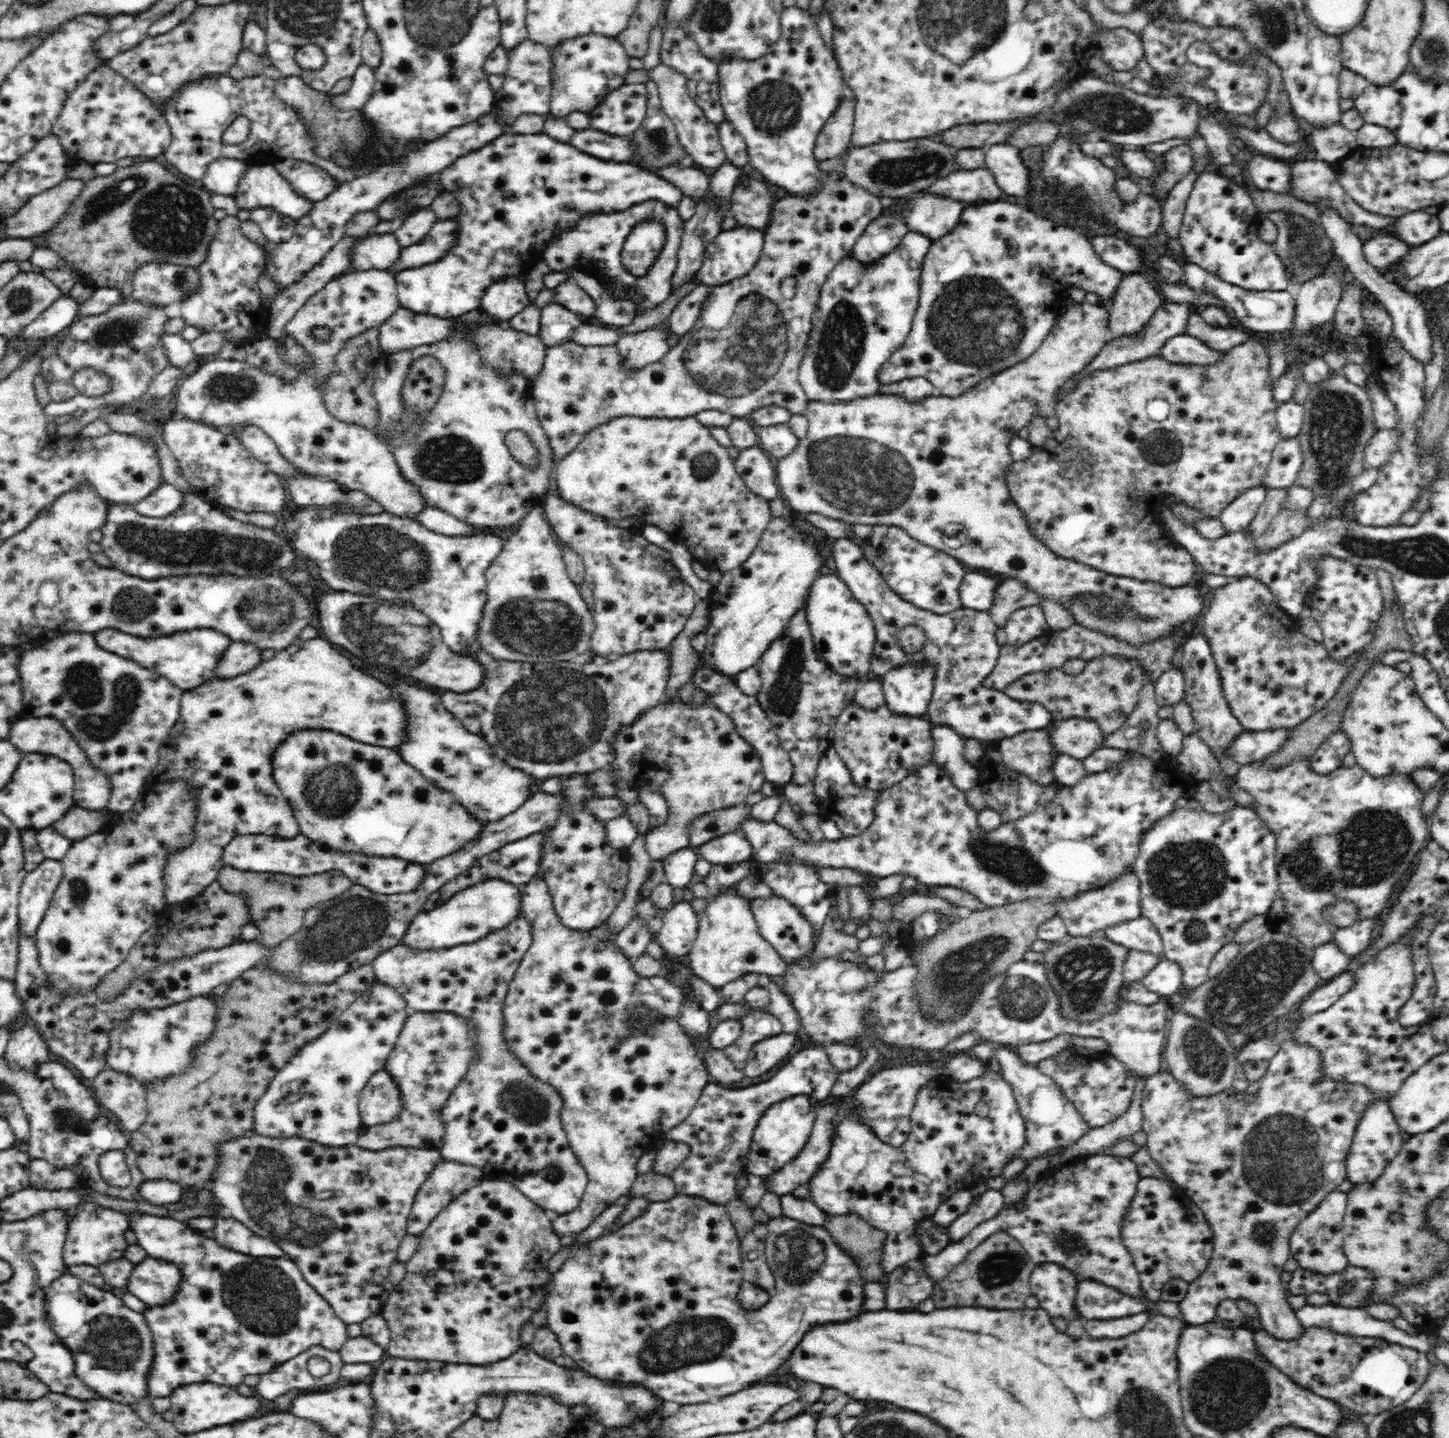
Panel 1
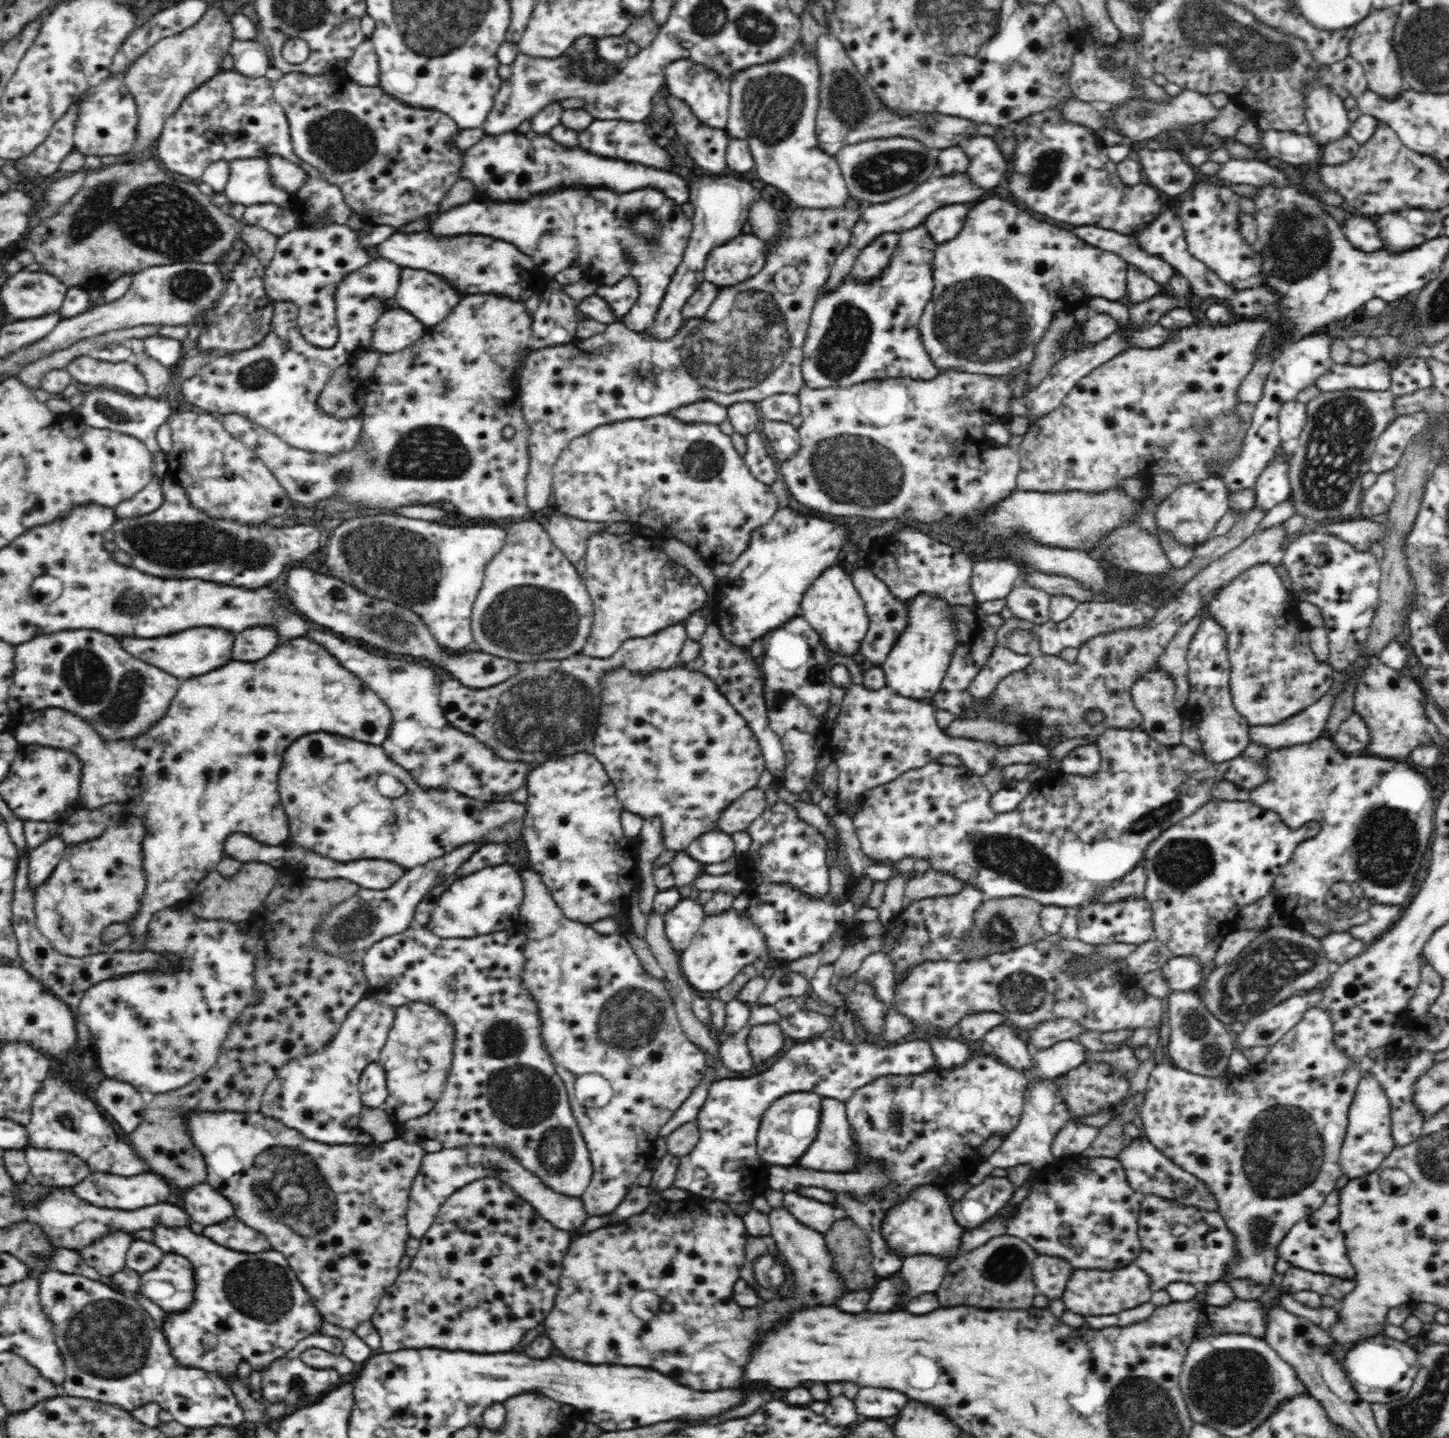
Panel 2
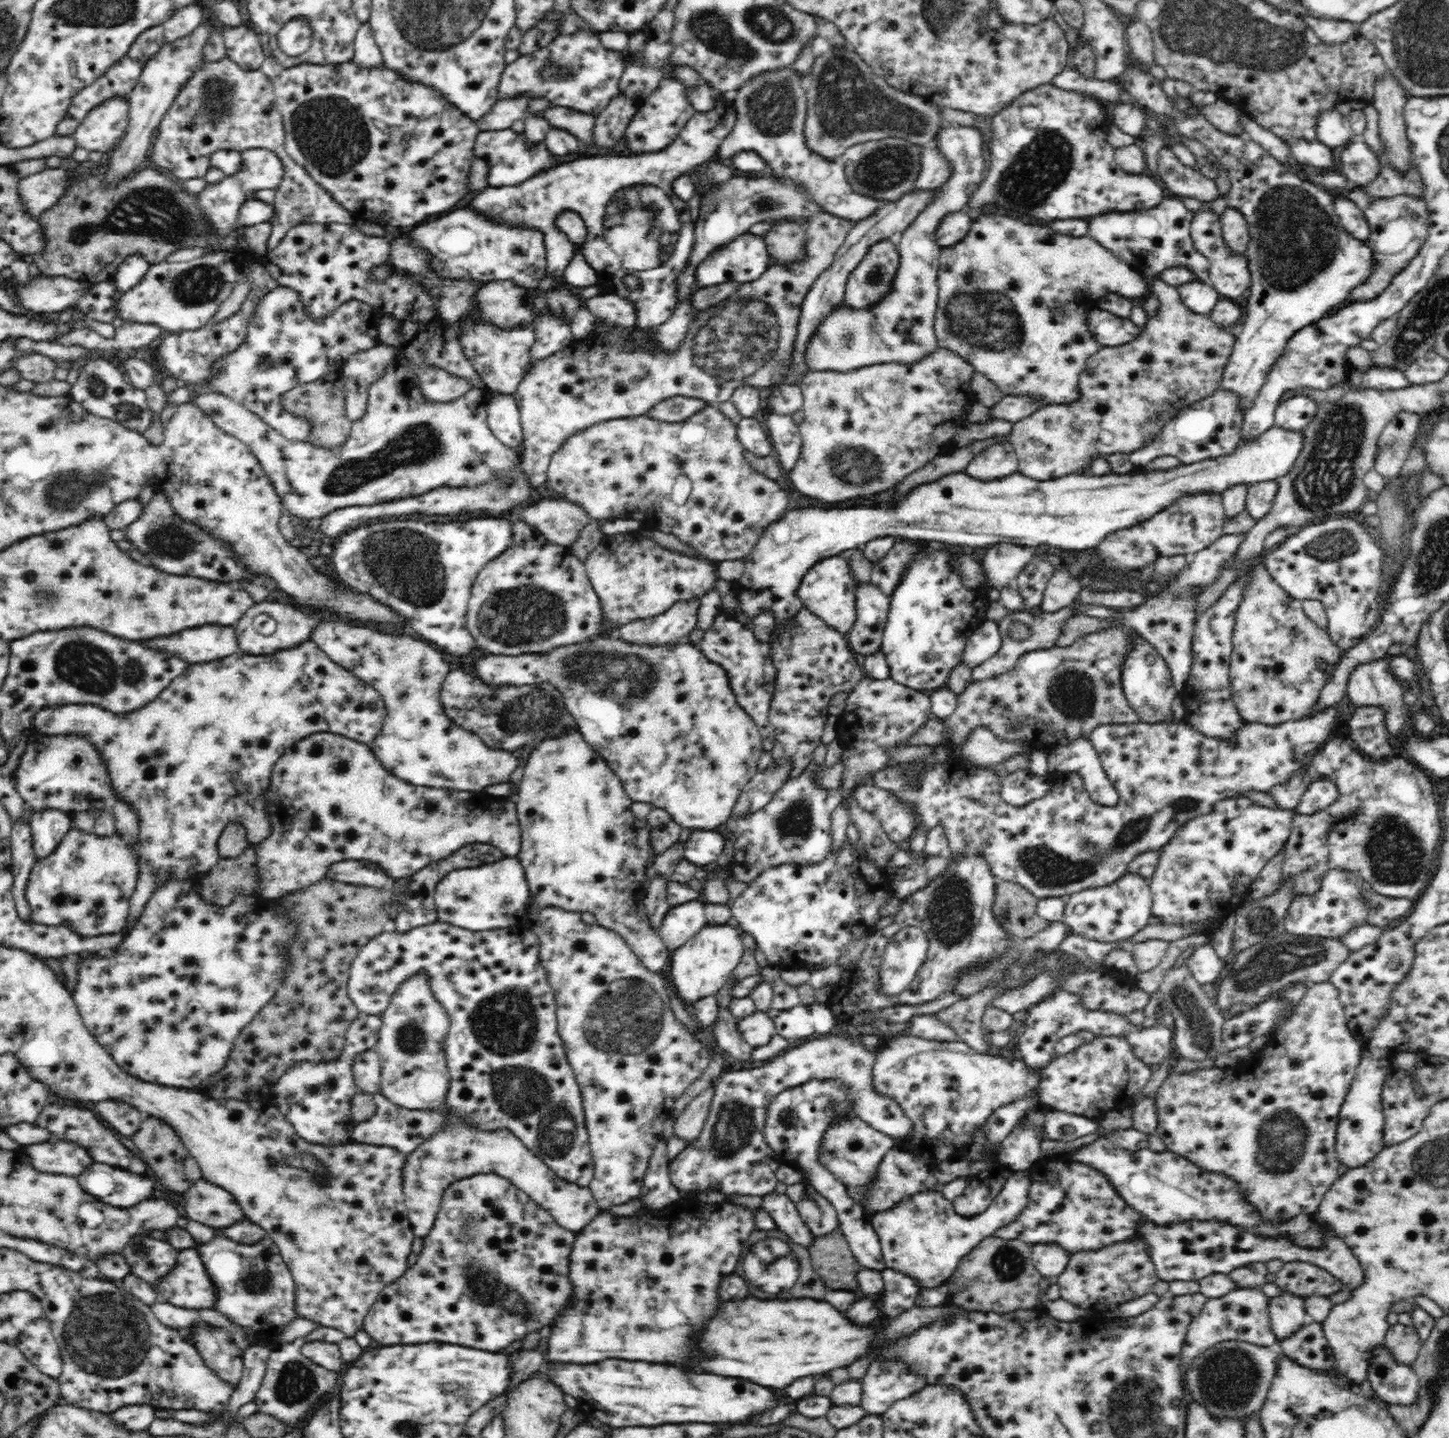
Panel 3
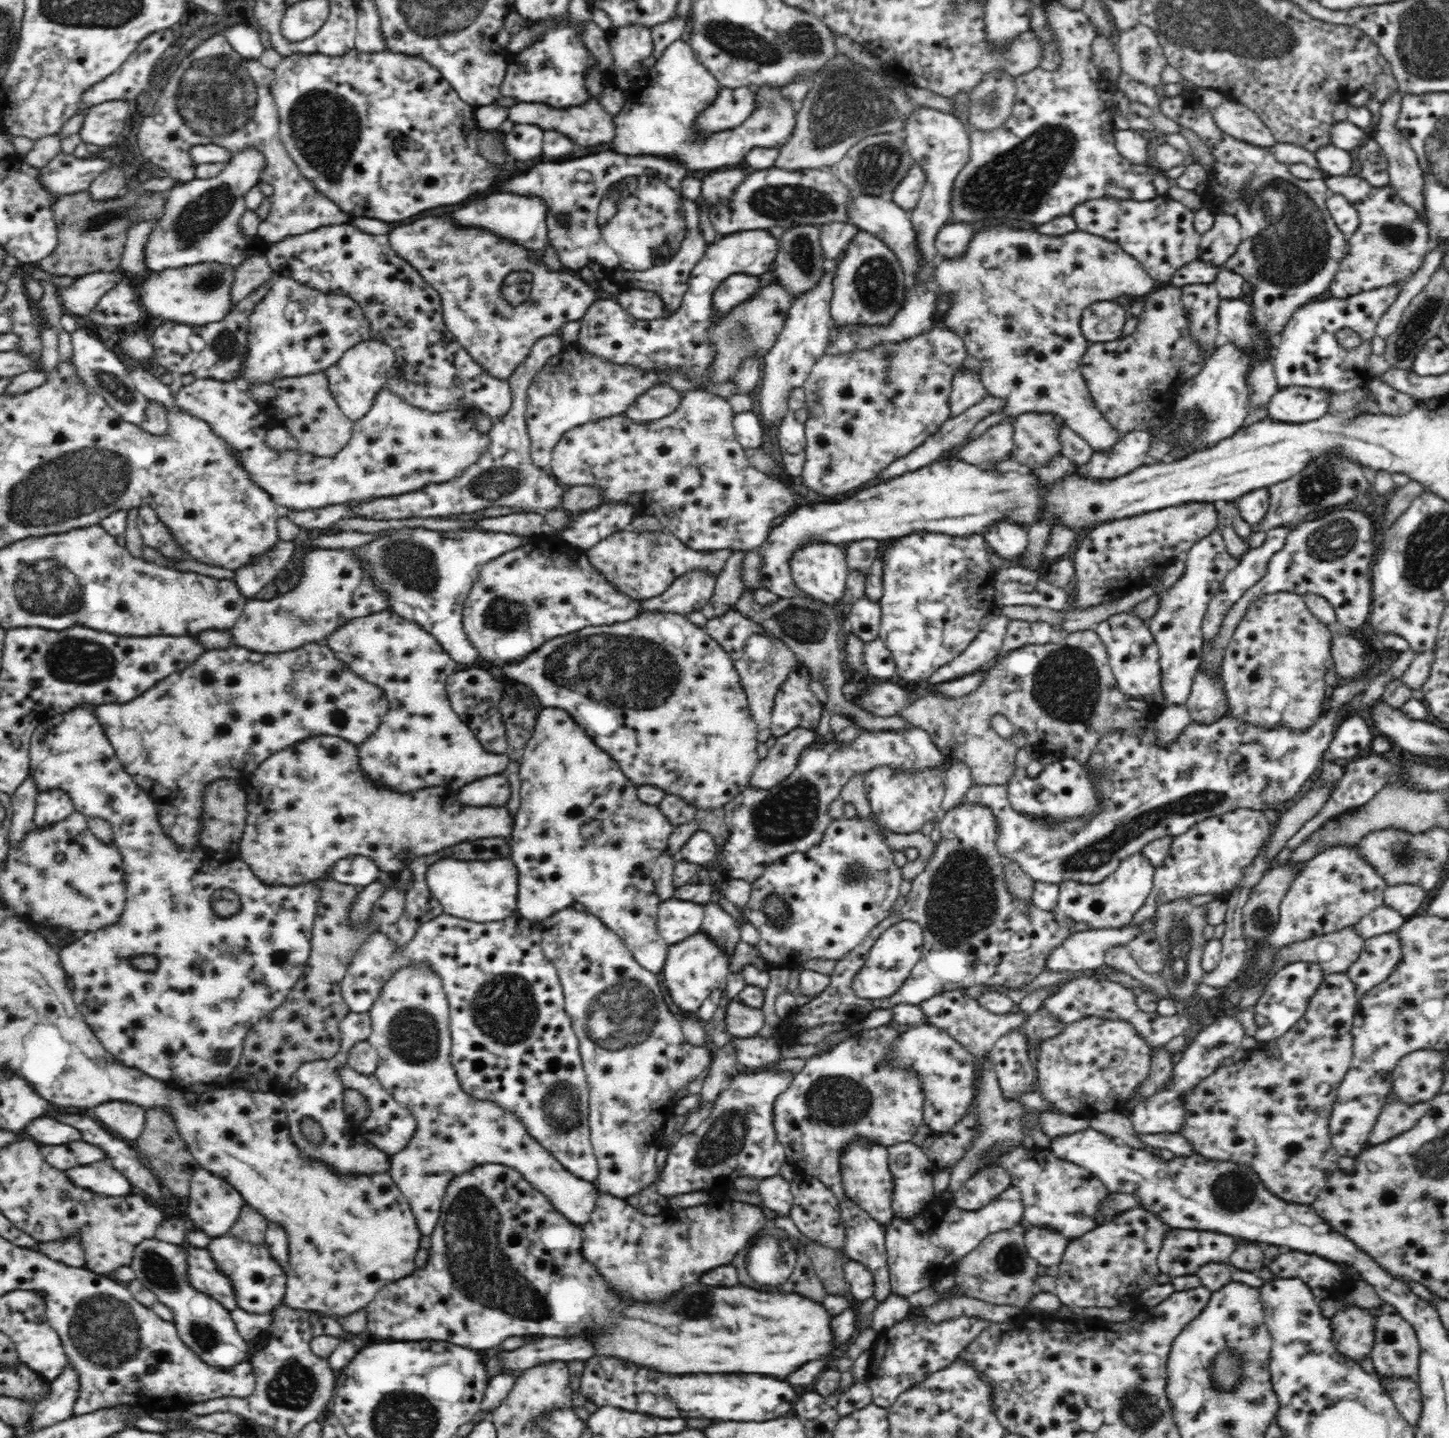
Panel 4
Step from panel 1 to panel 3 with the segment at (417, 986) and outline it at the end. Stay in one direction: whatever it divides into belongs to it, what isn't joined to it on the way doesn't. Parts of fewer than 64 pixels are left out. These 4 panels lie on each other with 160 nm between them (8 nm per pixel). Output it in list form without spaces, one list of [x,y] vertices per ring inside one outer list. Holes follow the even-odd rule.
[[[440,921],[429,925],[417,926],[408,930],[408,932],[400,932],[399,930],[393,932],[381,931],[380,934],[371,938],[360,948],[355,959],[351,962],[347,983],[348,994],[360,1013],[380,1015],[387,1009],[395,990],[412,975],[425,975],[428,978],[429,987],[433,991],[434,998],[446,1009],[450,1018],[449,1033],[443,1042],[444,1050],[446,1050],[446,1060],[448,1060],[448,1070],[450,1070],[450,1094],[445,1098],[446,1102],[450,1102],[450,1110],[446,1110],[446,1108],[444,1110],[408,1110],[400,1108],[398,1105],[393,1105],[381,1092],[375,1092],[372,1095],[376,1106],[375,1115],[367,1119],[367,1122],[353,1124],[350,1128],[349,1134],[352,1134],[352,1138],[356,1140],[356,1143],[390,1146],[391,1149],[397,1149],[399,1153],[408,1156],[414,1150],[418,1150],[423,1143],[426,1143],[444,1124],[470,1124],[472,1122],[474,1128],[481,1128],[482,1131],[508,1130],[511,1134],[516,1135],[534,1155],[540,1156],[546,1163],[546,1166],[549,1166],[550,1170],[553,1170],[560,1179],[564,1179],[565,1182],[573,1183],[576,1186],[589,1187],[590,1182],[593,1180],[594,1164],[592,1152],[589,1148],[589,1136],[585,1126],[584,1110],[582,1110],[581,1089],[577,1085],[576,1075],[572,1070],[573,1067],[568,1064],[569,1059],[566,1060],[564,1043],[561,1035],[558,1034],[557,1005],[554,1002],[553,987],[549,985],[548,974],[544,971],[544,967],[540,965],[536,935],[528,929],[522,930],[522,928],[518,927],[518,924],[503,929],[470,931],[441,923]]]

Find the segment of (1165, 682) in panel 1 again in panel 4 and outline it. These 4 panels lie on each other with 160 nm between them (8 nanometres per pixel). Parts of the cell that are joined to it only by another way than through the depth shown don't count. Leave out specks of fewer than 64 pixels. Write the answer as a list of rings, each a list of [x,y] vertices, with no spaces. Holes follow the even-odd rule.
[[[1120,613],[1110,616],[1094,630],[1106,645],[1109,657],[1109,667],[1117,681],[1117,687],[1126,698],[1129,708],[1143,713],[1149,720],[1155,719],[1166,706],[1162,688],[1162,668],[1160,654],[1150,629],[1146,622],[1132,613]]]

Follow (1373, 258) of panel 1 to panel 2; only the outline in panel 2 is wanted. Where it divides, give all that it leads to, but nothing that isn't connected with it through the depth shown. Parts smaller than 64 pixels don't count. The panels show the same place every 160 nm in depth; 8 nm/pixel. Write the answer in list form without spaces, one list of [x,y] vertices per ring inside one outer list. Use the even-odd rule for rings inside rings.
[[[1347,214],[1344,226],[1348,231],[1347,240],[1361,251],[1380,251],[1383,248],[1382,238],[1379,238],[1378,228],[1369,218],[1360,214]]]

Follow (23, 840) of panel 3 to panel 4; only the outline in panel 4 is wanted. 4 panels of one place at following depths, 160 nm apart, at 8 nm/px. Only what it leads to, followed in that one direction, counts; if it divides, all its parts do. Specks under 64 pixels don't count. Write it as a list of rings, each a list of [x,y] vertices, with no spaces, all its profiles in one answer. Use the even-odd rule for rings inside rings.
[[[27,776],[24,784],[20,785],[16,792],[11,796],[13,814],[11,818],[11,829],[9,832],[9,845],[14,847],[22,840],[31,828],[34,828],[33,816],[38,796],[38,789]]]

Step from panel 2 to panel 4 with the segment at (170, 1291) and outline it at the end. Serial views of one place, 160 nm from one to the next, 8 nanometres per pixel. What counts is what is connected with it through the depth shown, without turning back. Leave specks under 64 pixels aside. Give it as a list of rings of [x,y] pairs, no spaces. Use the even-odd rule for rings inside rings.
[[[186,1244],[188,1281],[200,1291],[222,1303],[224,1309],[232,1311],[237,1307],[237,1295],[230,1279],[222,1274],[207,1248],[196,1248]]]

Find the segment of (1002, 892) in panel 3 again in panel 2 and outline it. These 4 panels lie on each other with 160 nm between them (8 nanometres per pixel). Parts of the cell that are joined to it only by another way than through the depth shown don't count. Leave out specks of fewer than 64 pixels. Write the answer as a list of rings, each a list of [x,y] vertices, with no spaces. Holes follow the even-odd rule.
[[[1010,897],[990,899],[982,901],[982,904],[974,910],[974,926],[968,928],[968,934],[960,938],[958,952],[955,957],[959,962],[977,961],[996,953],[1005,953],[1027,943],[1035,943],[1046,940],[1043,935],[1040,914],[1043,904],[1031,898]]]

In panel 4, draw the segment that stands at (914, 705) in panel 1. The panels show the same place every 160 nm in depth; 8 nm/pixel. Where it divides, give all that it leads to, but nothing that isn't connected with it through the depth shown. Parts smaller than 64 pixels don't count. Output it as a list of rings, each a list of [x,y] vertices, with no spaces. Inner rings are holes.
[[[921,531],[894,540],[894,542],[890,544],[890,548],[883,548],[881,554],[883,561],[883,595],[882,598],[879,598],[878,600],[879,605],[881,606],[879,639],[883,640],[886,648],[890,650],[898,676],[908,683],[930,682],[934,674],[942,669],[942,666],[946,666],[946,664],[952,662],[954,658],[962,654],[962,652],[964,652],[964,650],[966,650],[966,648],[973,642],[974,638],[979,634],[981,622],[984,620],[984,616],[988,614],[988,610],[992,612],[996,609],[993,580],[997,571],[990,568],[990,562],[988,562],[988,556],[991,555],[991,552],[988,552],[986,539],[982,537],[982,535],[954,538],[950,537],[950,535]]]

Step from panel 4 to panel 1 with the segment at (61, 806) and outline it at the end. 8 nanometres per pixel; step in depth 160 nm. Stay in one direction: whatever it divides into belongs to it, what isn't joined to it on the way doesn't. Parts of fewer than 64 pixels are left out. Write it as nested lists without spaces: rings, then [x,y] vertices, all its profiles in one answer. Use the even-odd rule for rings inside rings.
[[[44,859],[33,871],[27,873],[19,892],[18,906],[18,934],[21,937],[34,939],[38,926],[46,916],[47,907],[50,906],[51,898],[63,877],[62,861],[57,859]]]

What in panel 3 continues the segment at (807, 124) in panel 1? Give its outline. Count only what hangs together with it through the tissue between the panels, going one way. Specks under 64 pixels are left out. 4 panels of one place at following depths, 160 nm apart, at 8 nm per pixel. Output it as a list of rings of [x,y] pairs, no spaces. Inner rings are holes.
[[[791,67],[760,73],[752,80],[746,81],[737,90],[737,95],[731,102],[736,118],[734,118],[732,132],[726,136],[718,148],[719,159],[732,160],[742,150],[754,151],[770,167],[772,171],[770,178],[774,178],[777,182],[795,184],[797,190],[801,190],[803,194],[807,195],[809,202],[820,206],[822,212],[833,214],[834,217],[851,221],[853,224],[858,223],[867,217],[873,216],[884,202],[854,192],[852,186],[848,183],[842,164],[819,157],[807,148],[806,139],[803,136],[803,126],[805,125],[807,113],[806,85],[808,85],[808,75],[796,72]]]

